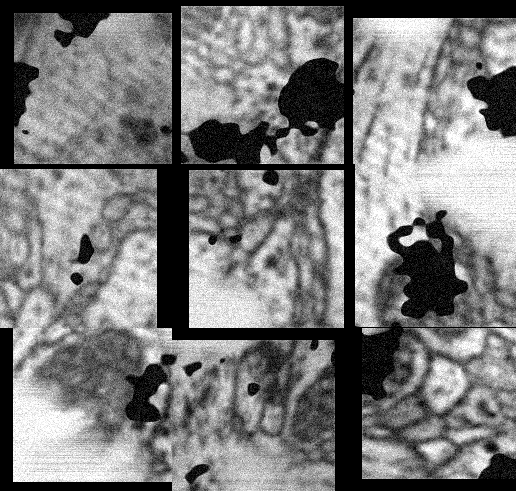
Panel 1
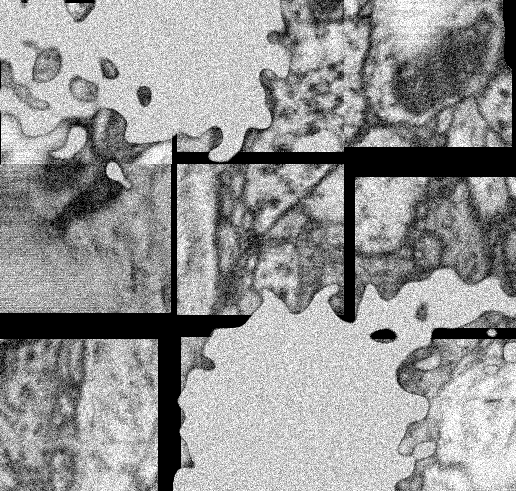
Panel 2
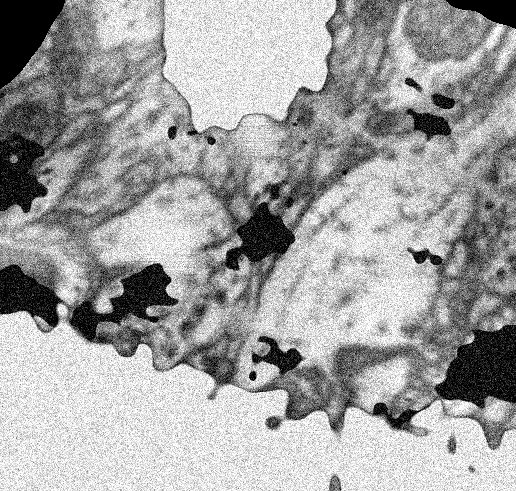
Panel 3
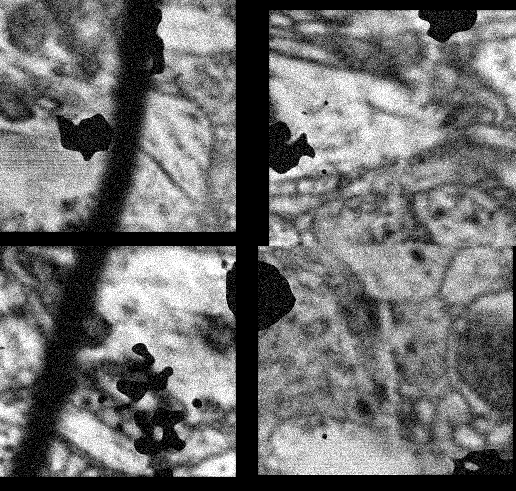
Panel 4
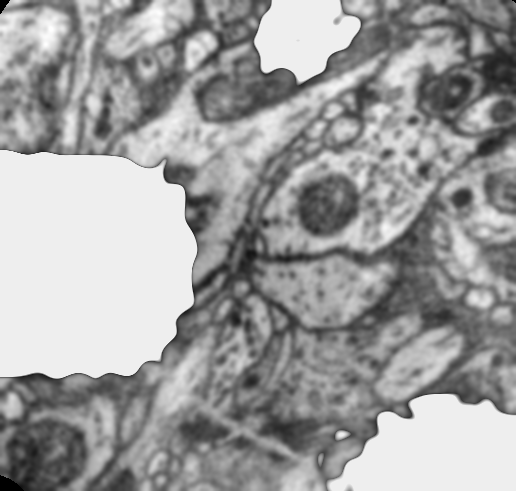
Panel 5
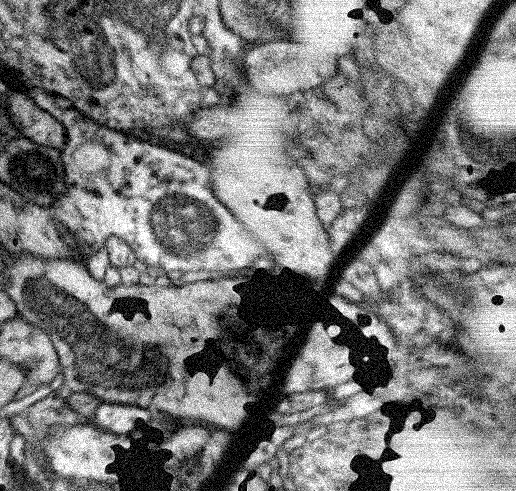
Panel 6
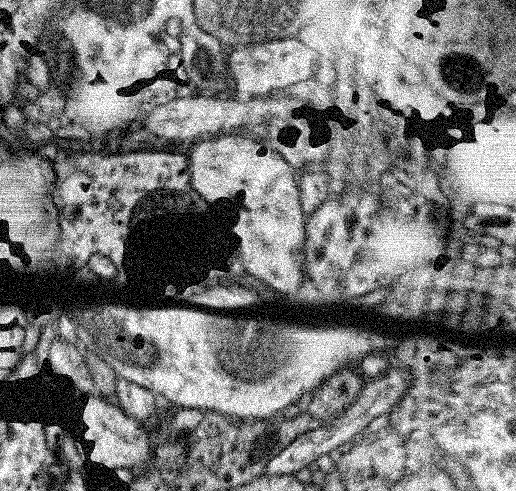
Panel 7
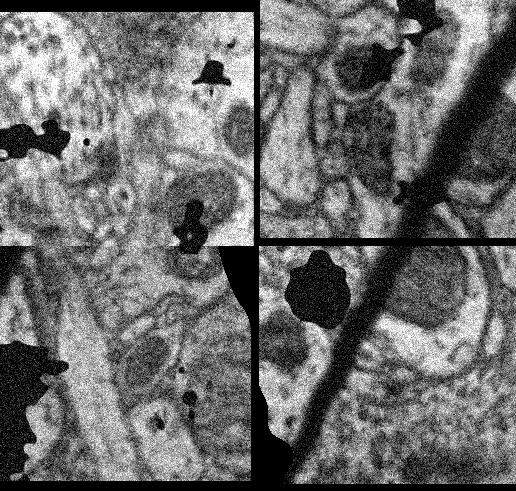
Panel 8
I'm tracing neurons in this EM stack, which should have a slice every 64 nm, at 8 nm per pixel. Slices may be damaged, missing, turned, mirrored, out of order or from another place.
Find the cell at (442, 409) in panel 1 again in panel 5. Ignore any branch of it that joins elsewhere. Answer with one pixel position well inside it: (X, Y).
(197, 49)

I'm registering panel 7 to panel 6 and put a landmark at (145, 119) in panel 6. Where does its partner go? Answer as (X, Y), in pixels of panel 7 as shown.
(119, 126)

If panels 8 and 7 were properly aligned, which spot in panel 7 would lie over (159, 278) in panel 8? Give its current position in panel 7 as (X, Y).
(136, 29)

